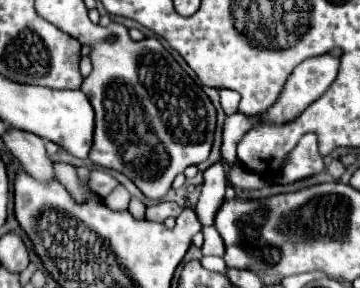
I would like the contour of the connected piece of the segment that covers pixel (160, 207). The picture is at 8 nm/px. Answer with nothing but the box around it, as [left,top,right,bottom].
[146,202,182,222]

